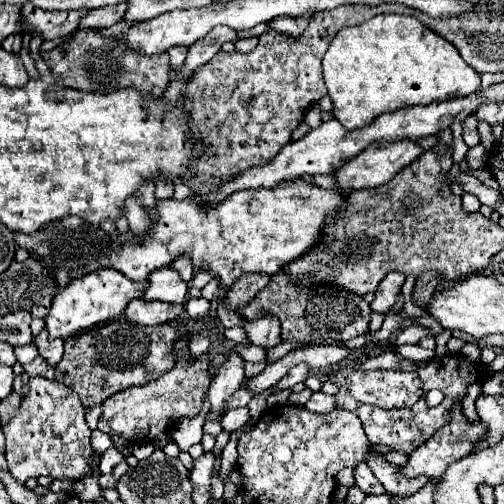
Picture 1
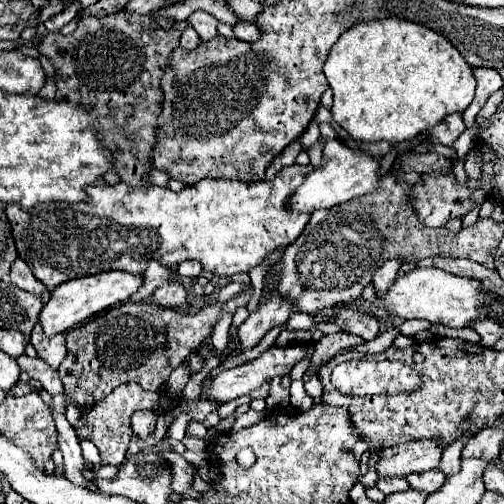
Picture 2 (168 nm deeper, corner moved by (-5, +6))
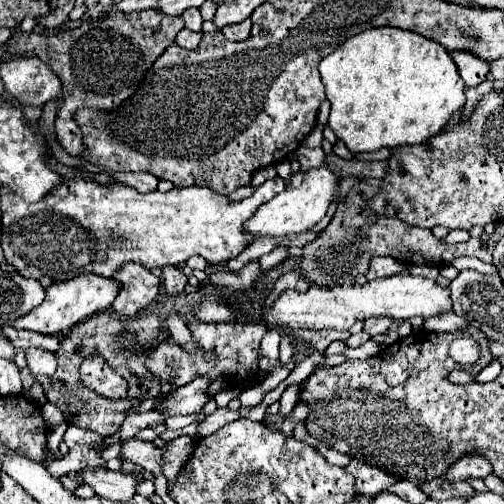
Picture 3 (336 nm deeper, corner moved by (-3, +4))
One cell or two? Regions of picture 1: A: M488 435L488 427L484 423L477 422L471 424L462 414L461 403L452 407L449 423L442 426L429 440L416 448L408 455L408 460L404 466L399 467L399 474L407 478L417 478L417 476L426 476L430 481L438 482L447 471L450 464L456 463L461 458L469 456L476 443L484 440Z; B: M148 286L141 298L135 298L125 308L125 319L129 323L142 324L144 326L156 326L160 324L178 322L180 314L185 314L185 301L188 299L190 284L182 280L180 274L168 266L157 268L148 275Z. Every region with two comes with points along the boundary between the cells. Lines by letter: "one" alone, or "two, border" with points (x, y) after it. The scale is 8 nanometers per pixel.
A: one
B: two, border (141, 297), (163, 301), (184, 305)

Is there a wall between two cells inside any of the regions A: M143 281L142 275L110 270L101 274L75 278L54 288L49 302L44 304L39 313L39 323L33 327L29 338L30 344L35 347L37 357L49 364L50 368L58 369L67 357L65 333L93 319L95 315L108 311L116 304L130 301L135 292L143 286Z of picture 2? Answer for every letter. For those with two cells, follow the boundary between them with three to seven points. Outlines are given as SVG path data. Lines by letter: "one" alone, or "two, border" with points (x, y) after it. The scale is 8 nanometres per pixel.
A: two, border (40, 322), (42, 331), (49, 337), (56, 333), (64, 333)

